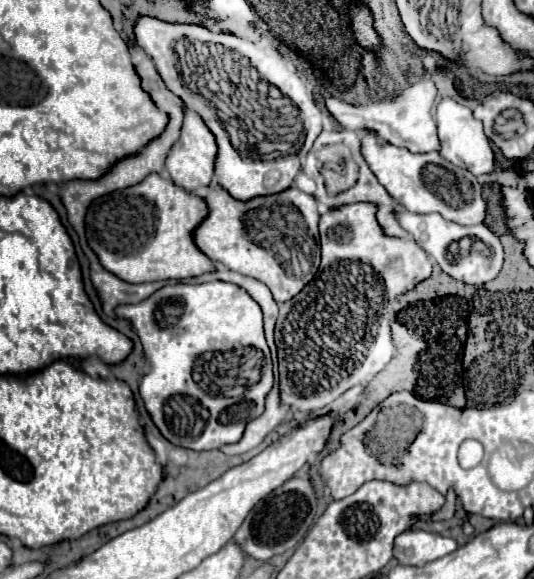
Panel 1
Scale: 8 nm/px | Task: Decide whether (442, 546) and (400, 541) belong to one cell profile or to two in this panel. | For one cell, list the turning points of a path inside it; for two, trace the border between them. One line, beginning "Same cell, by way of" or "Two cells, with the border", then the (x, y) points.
Same cell, by way of (430, 554), (414, 538)

